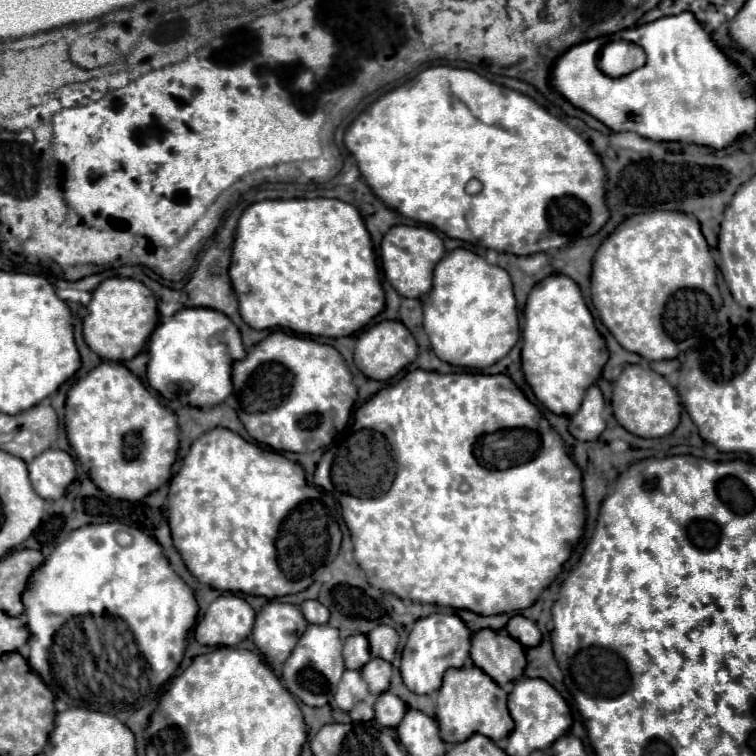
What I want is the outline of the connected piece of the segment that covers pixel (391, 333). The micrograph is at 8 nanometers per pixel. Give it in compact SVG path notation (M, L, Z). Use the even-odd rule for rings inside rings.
M380 321L358 335L354 349L354 363L366 377L386 381L394 377L398 371L402 371L408 363L412 363L416 359L416 353L418 353L416 339L400 321Z

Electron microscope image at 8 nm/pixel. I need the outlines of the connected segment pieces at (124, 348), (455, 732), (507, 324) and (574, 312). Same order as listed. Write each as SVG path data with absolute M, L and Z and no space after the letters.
M112 277L102 281L92 293L88 315L84 319L84 341L102 359L128 361L142 351L156 325L158 309L152 291L140 281Z
M460 667L448 669L438 689L436 701L436 721L440 727L440 737L446 743L462 743L470 735L480 733L492 741L508 737L514 729L514 721L506 707L506 691L500 689L482 669L478 667Z
M454 249L436 265L434 287L423 298L424 331L434 353L450 365L490 367L502 359L520 337L510 275L468 249Z
M550 275L530 291L522 341L522 371L536 399L556 415L574 415L586 389L600 377L608 351L578 285L570 277Z

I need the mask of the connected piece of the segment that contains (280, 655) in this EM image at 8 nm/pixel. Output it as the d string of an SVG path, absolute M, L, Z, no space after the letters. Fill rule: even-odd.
M270 601L256 615L252 641L268 663L284 663L308 621L296 605Z

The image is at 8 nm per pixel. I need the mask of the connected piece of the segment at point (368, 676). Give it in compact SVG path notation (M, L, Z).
M370 659L364 669L360 669L364 681L368 683L368 689L372 695L380 695L388 689L390 685L390 675L392 675L392 665L384 659Z

